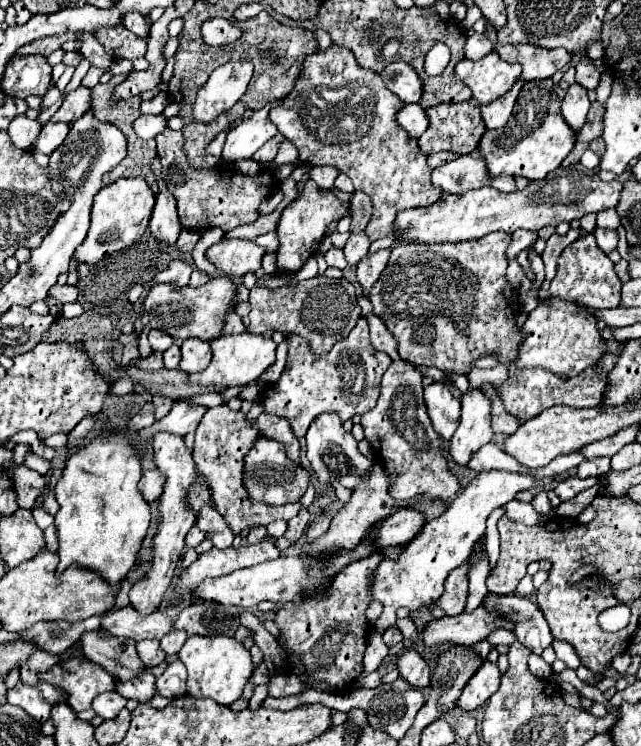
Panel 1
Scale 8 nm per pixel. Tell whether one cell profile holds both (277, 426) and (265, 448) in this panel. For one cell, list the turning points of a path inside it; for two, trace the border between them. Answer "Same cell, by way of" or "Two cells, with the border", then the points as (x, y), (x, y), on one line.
Two cells, with the border (263, 436), (266, 439), (273, 439), (283, 443), (290, 459), (300, 462)

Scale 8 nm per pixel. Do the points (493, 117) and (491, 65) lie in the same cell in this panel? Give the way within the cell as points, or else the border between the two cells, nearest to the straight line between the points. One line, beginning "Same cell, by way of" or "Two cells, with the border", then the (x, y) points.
Two cells, with the border (481, 105), (490, 104), (492, 101), (502, 98), (521, 80)

